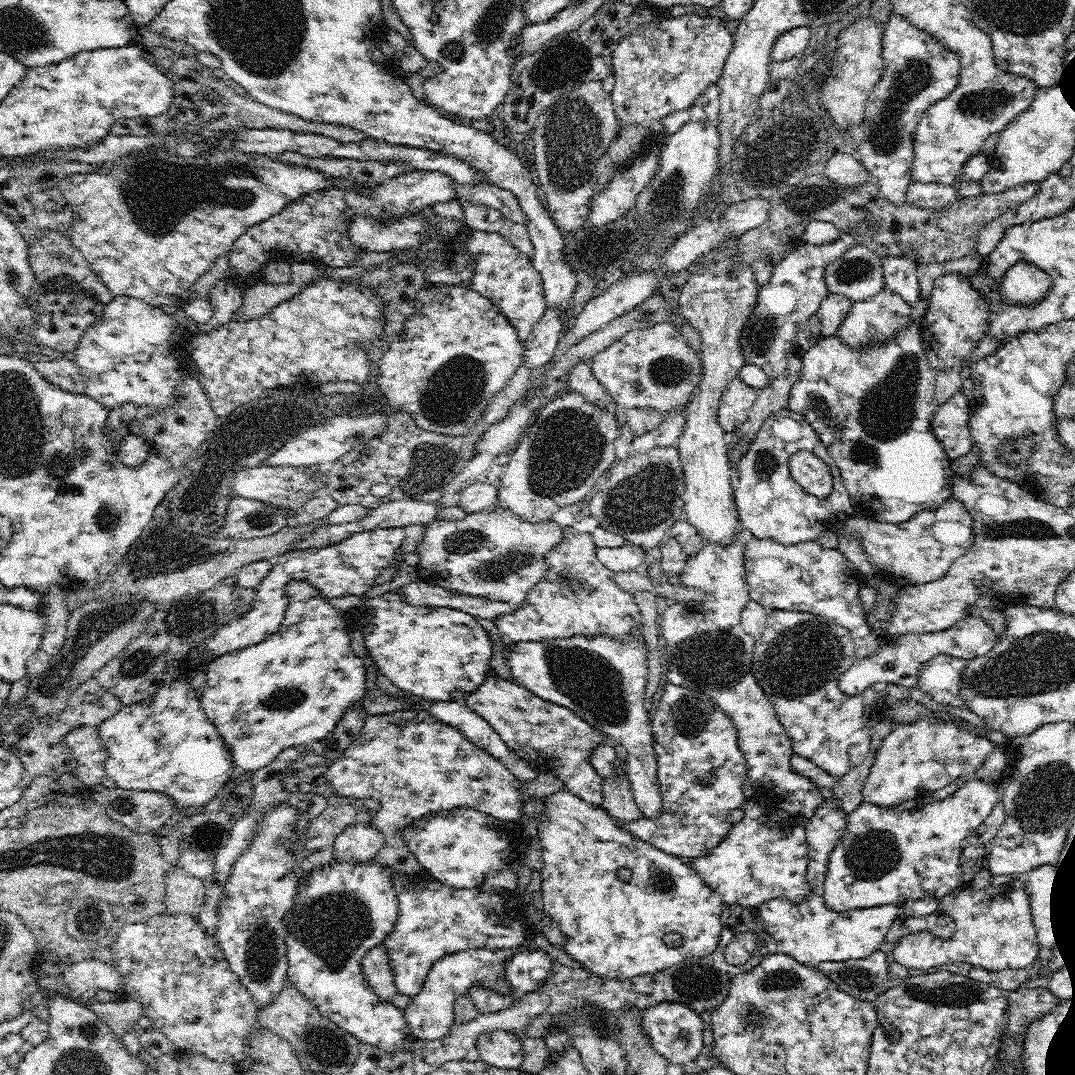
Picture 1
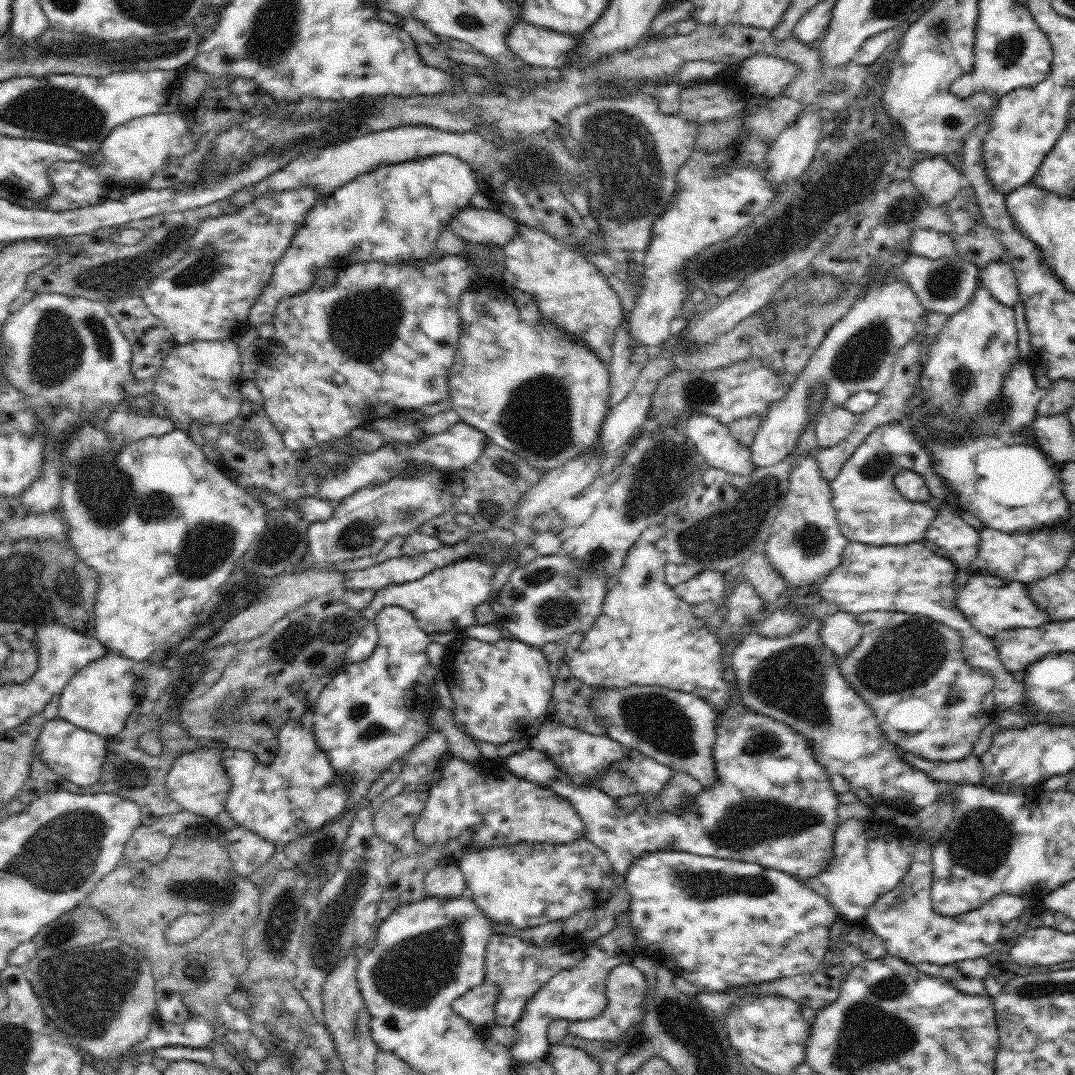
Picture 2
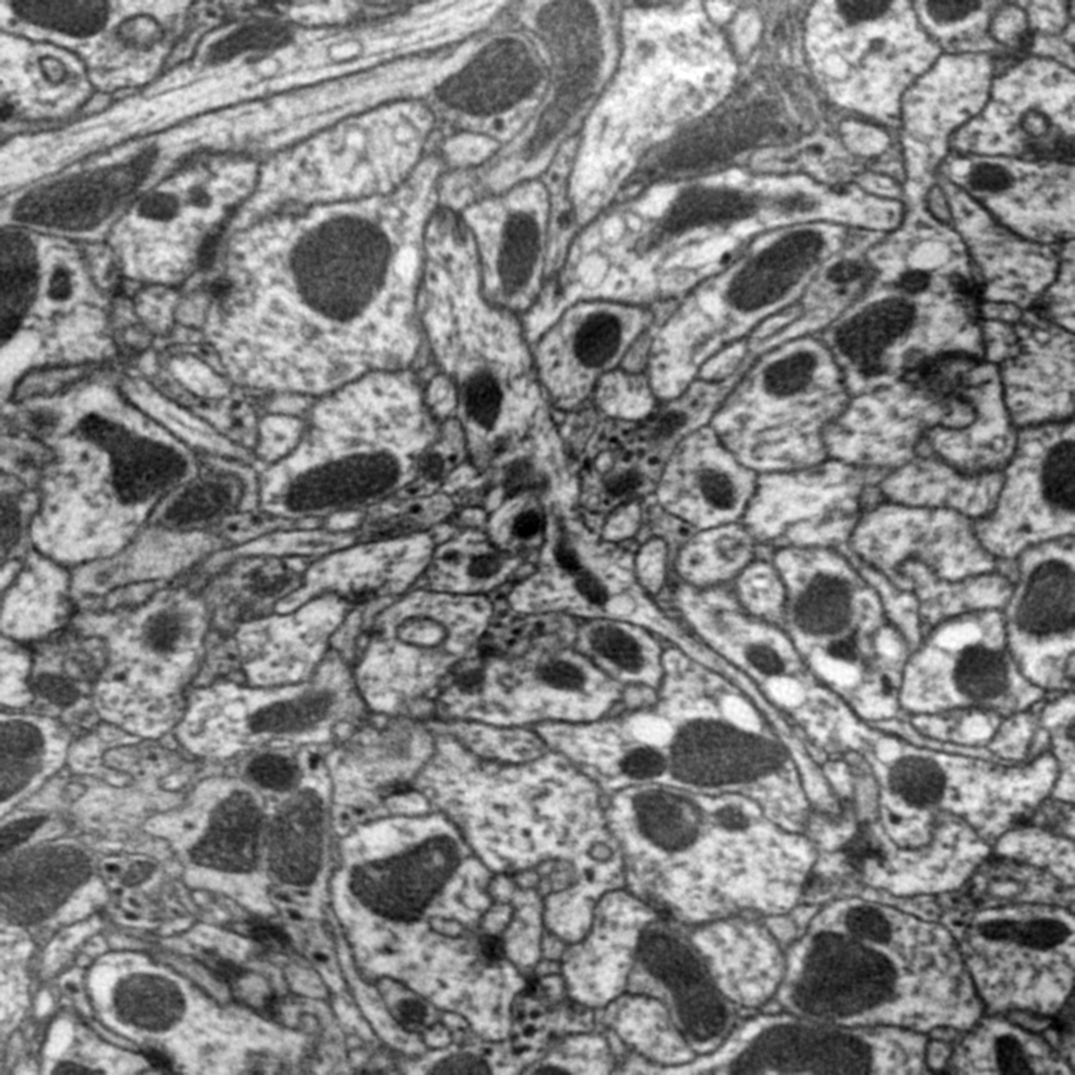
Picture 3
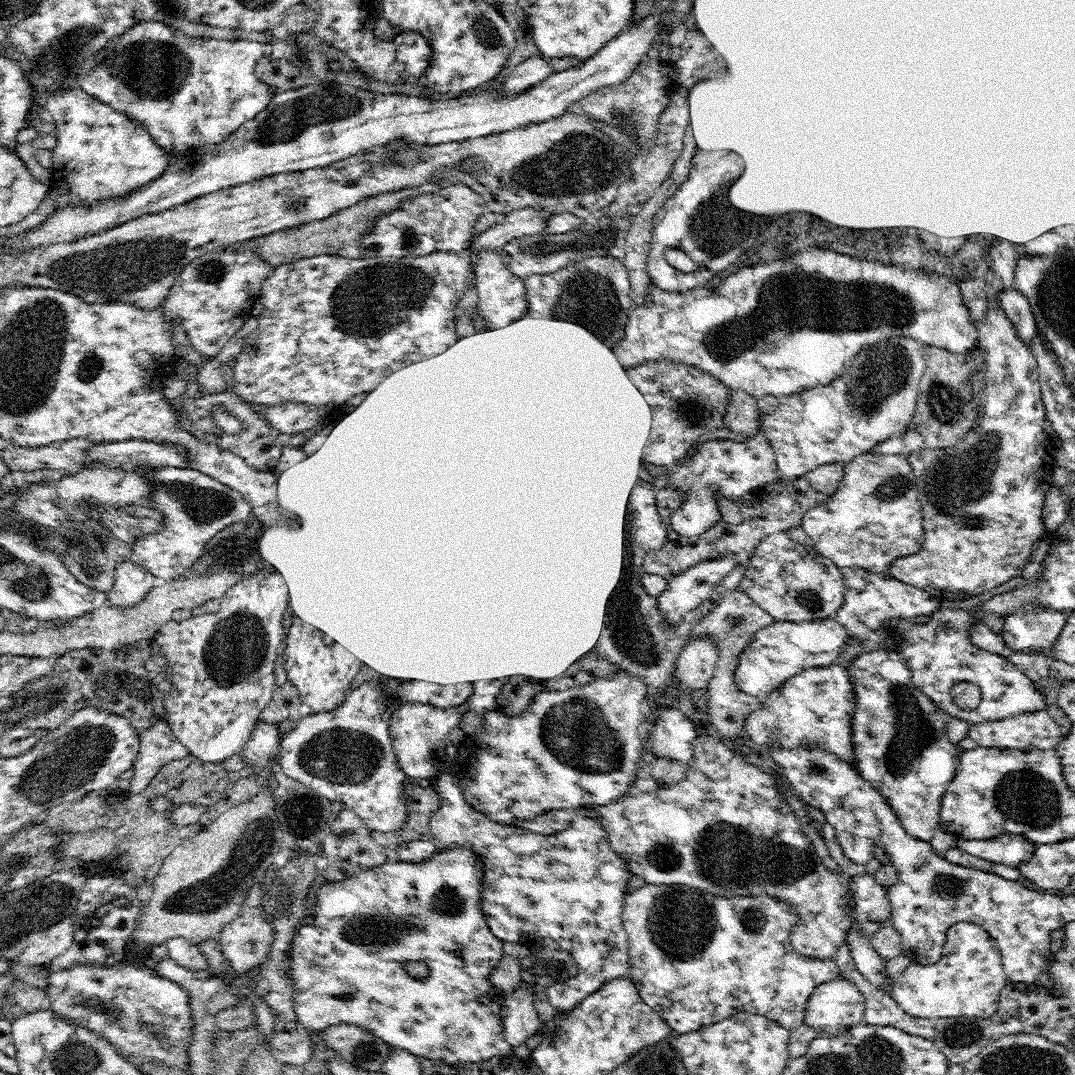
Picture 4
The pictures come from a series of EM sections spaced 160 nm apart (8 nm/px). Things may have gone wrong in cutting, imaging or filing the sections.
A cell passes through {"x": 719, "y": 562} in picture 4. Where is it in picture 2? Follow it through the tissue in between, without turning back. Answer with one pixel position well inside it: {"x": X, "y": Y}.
{"x": 703, "y": 587}

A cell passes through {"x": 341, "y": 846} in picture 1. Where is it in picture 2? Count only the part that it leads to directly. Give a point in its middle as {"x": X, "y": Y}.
{"x": 445, "y": 881}

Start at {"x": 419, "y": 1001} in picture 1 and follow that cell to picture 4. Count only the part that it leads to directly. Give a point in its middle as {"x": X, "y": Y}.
{"x": 548, "y": 892}

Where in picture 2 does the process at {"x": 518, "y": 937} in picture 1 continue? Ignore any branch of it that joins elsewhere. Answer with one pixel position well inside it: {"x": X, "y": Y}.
{"x": 522, "y": 970}

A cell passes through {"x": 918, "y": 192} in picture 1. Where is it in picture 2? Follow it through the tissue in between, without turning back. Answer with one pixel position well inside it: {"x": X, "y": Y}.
{"x": 1062, "y": 231}

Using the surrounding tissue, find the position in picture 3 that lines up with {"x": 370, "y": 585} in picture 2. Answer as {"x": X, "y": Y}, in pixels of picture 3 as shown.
{"x": 307, "y": 549}

